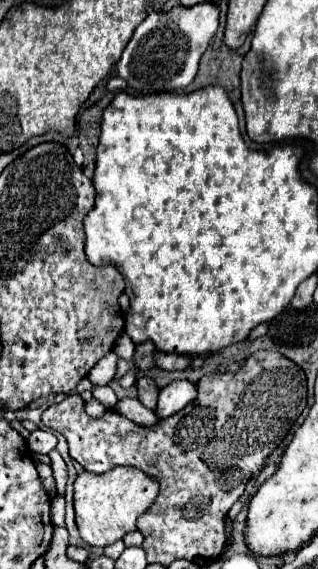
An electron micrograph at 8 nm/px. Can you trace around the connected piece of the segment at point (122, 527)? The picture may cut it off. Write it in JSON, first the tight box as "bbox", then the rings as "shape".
{"bbox":[74,466,158,546],"shape":[[[118,466],[104,474],[80,472],[74,480],[74,512],[76,526],[84,542],[90,546],[110,546],[136,530],[136,520],[144,514],[158,496],[158,482],[146,478],[142,470]]]}

